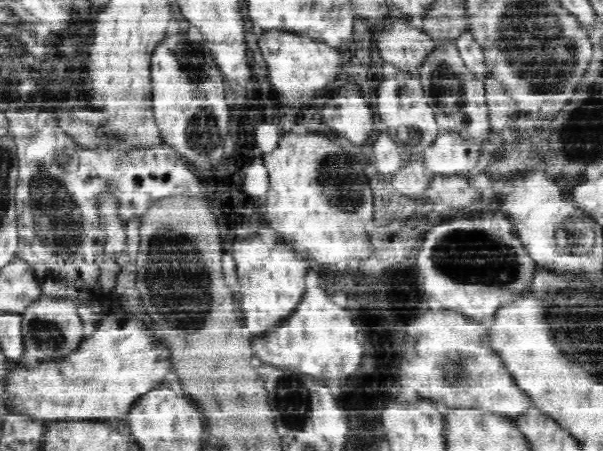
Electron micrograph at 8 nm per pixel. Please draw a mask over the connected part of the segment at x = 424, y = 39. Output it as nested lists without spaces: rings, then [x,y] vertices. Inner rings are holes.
[[[404,19],[381,34],[379,54],[385,62],[395,64],[401,72],[415,72],[435,50],[435,44],[428,32],[409,25]]]

